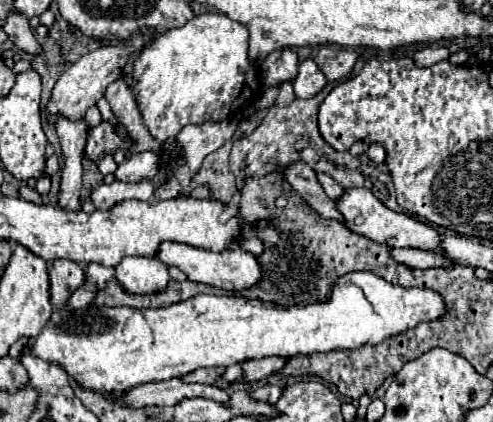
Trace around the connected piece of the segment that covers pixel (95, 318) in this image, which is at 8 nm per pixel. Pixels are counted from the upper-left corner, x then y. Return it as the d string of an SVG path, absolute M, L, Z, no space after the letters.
M349 272L337 280L331 298L321 304L283 308L271 302L247 300L235 296L207 296L199 294L185 302L167 308L97 308L87 310L55 310L51 320L43 326L41 334L31 344L31 354L45 362L59 364L67 376L83 390L97 394L123 392L145 382L161 382L185 376L197 368L231 366L237 362L265 358L265 356L293 356L331 350L353 350L363 344L379 344L389 336L415 328L419 322L429 322L445 312L443 300L433 290L401 288L375 276L373 272Z

